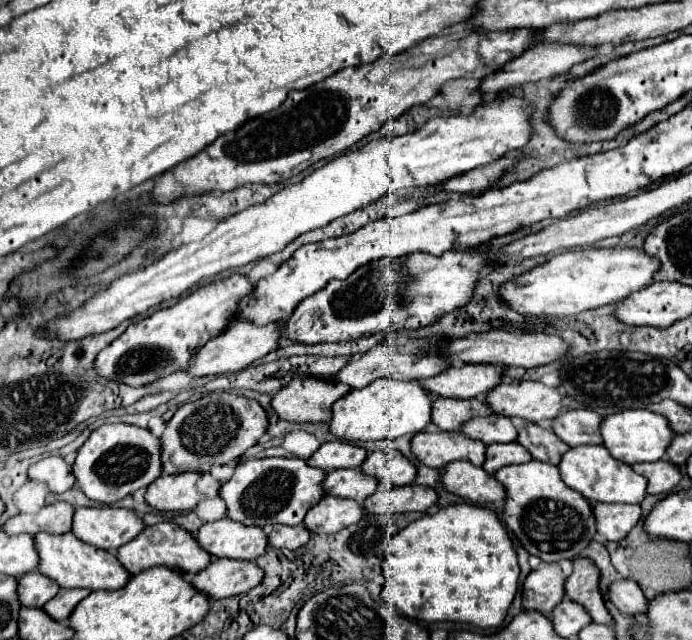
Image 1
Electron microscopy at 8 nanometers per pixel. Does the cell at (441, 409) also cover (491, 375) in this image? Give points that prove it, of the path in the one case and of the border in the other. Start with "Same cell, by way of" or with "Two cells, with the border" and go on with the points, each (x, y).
Two cells, with the border (433, 398), (441, 397), (444, 395), (446, 398), (483, 399)

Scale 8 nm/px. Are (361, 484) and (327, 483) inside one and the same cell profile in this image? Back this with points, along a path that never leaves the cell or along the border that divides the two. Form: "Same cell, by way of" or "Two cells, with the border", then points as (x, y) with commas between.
Same cell, by way of (330, 491)

